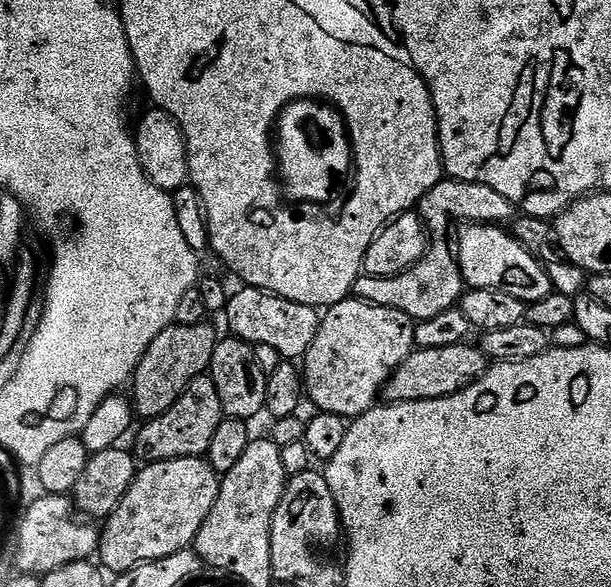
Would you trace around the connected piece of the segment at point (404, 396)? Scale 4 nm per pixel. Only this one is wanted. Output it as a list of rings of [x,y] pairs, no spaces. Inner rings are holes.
[[[471,342],[457,346],[441,346],[439,350],[416,348],[396,372],[391,373],[381,393],[384,401],[393,404],[417,402],[418,400],[436,400],[452,396],[453,393],[467,388],[478,380],[489,367],[489,361],[478,347]]]

